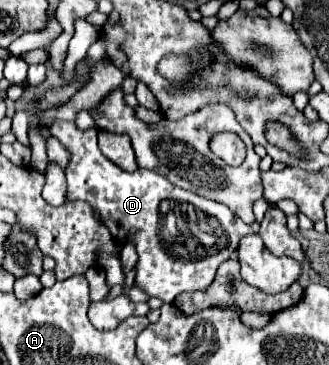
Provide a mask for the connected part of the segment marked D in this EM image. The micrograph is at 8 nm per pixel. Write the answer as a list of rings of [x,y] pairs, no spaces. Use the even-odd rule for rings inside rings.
[[[53,121],[47,127],[49,135],[55,137],[65,149],[69,151],[69,163],[65,169],[67,175],[67,201],[87,201],[97,213],[99,219],[105,223],[115,223],[117,233],[115,239],[119,243],[131,241],[137,249],[139,261],[137,261],[137,275],[135,275],[135,285],[145,291],[149,297],[159,297],[163,303],[173,303],[173,299],[179,293],[193,293],[207,289],[215,277],[217,267],[227,261],[235,251],[239,241],[245,235],[251,235],[253,229],[243,223],[237,215],[231,213],[229,207],[209,201],[205,197],[199,197],[191,191],[185,191],[181,187],[175,187],[169,183],[163,175],[147,169],[137,169],[133,173],[127,173],[119,169],[115,163],[111,163],[97,147],[97,129],[87,129],[81,131],[73,121]],[[135,227],[135,233],[129,229]]]

